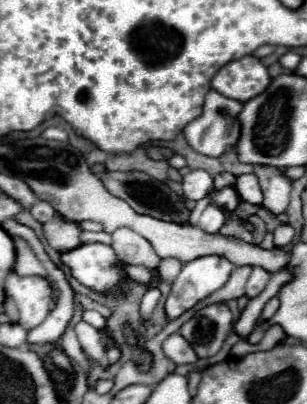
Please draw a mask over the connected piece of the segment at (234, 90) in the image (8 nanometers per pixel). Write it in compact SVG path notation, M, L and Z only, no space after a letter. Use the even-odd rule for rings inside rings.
M244 56L220 68L212 78L212 88L220 90L220 94L228 98L236 98L240 102L248 102L256 94L262 94L270 84L270 76L266 66L254 58Z

